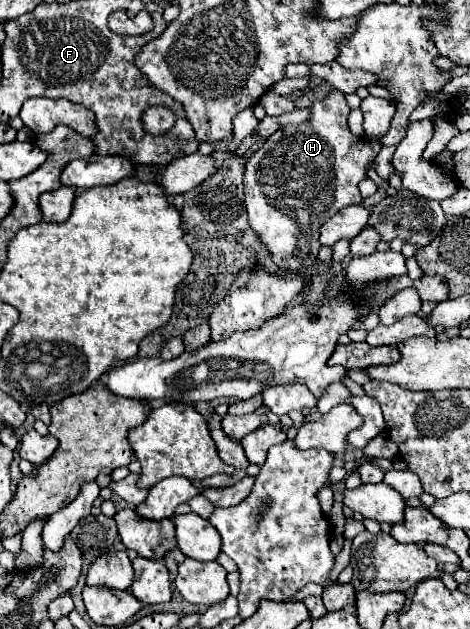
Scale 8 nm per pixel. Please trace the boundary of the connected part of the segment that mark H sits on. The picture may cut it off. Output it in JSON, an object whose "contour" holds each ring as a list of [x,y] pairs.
{"contour":[[[332,91],[324,101],[312,105],[312,121],[276,131],[246,163],[248,223],[282,271],[302,273],[312,267],[320,251],[320,225],[342,207],[362,203],[358,183],[366,179],[368,165],[376,159],[380,147],[362,143],[360,137],[350,133],[348,113],[344,95]]]}

